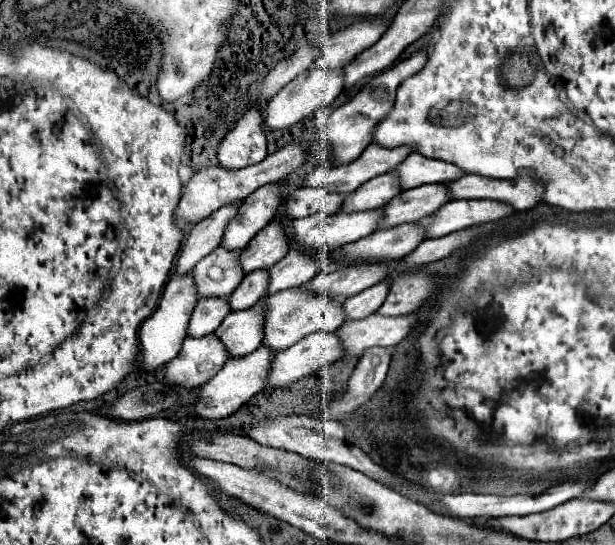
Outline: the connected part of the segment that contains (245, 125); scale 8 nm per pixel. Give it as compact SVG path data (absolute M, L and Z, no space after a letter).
M251 105L219 145L219 163L225 169L241 169L261 163L267 155L263 117L259 105Z

